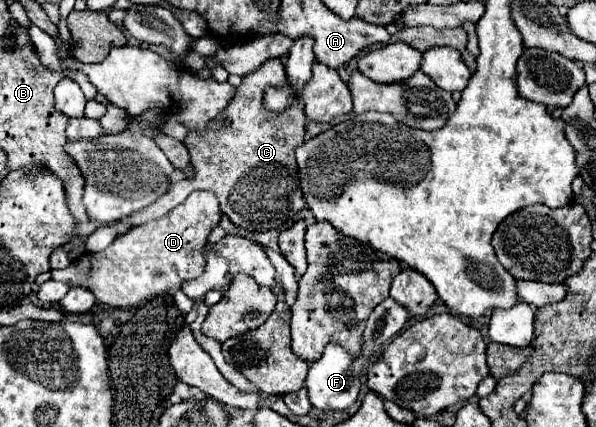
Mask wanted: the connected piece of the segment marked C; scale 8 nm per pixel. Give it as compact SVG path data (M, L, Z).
M271 59L271 63L263 63L259 71L245 75L241 85L235 87L235 95L231 103L227 103L223 119L209 123L207 131L189 131L187 139L183 141L191 157L191 165L195 167L195 179L171 183L165 195L151 203L151 207L131 215L127 221L131 225L143 225L151 219L159 219L197 189L213 191L219 199L221 211L237 227L247 231L277 229L297 211L301 211L305 207L305 199L299 187L295 147L305 141L307 119L303 111L303 99L295 97L295 103L281 113L267 111L263 107L263 91L267 91L267 87L283 85L287 85L283 59Z

